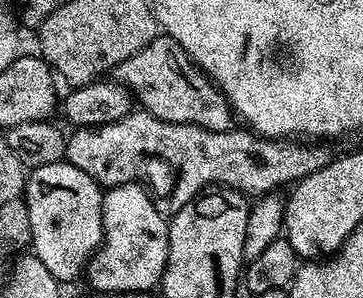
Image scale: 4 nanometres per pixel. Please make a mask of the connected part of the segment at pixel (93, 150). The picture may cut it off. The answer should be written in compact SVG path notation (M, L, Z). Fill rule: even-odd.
M141 109L131 110L130 114L126 115L120 121L115 123L109 123L108 125L100 125L99 127L79 127L69 132L66 140L66 157L65 162L76 165L76 169L80 169L83 173L88 173L88 177L92 177L92 181L96 181L98 186L103 189L109 189L112 187L119 187L125 183L135 182L139 177L138 174L149 165L150 159L163 159L168 166L174 170L174 184L170 187L170 192L166 196L155 200L158 211L161 215L172 217L180 209L184 209L184 205L191 203L197 195L201 195L203 191L213 188L215 185L218 187L228 187L231 191L241 191L243 195L247 197L263 197L275 192L276 187L282 187L287 185L293 185L298 182L299 179L308 177L312 173L316 173L316 169L320 169L326 162L328 162L328 154L326 155L325 146L311 145L306 141L287 141L284 139L264 139L261 135L255 135L253 131L249 129L231 129L228 131L208 131L203 127L193 127L192 125L176 125L175 123L169 123L168 121L160 121L156 117L152 117L148 112Z

